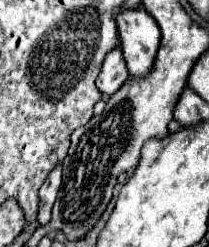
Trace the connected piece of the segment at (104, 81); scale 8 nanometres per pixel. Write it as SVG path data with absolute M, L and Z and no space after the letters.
M116 47L114 51L110 51L106 55L106 61L102 65L102 71L96 79L96 87L100 89L100 93L106 93L106 95L114 95L122 83L128 79L128 67L126 67L126 61L122 57L122 51L120 47Z

